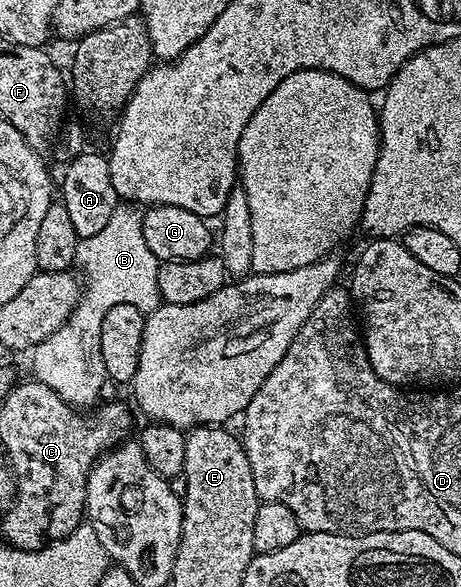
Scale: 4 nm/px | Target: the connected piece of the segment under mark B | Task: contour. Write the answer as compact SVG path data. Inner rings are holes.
M118 203L111 219L103 225L99 234L78 240L75 261L79 268L81 264L80 275L83 277L79 302L67 322L63 322L63 326L59 326L55 334L43 338L43 342L31 349L32 379L38 380L43 386L51 386L51 390L55 390L55 394L59 394L63 402L75 409L92 409L102 399L101 391L107 385L103 350L99 350L99 329L103 326L107 310L120 304L152 310L160 308L163 303L157 277L159 261L155 254L151 254L151 249L143 238L141 217L142 213L132 203Z

